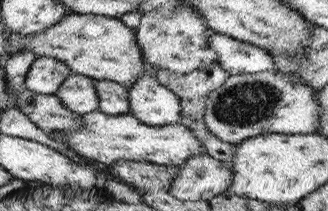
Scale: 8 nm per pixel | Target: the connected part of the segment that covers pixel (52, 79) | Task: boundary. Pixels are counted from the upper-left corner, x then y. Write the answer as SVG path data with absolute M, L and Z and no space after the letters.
M38 57L26 73L25 88L36 94L54 95L72 72L60 59Z

